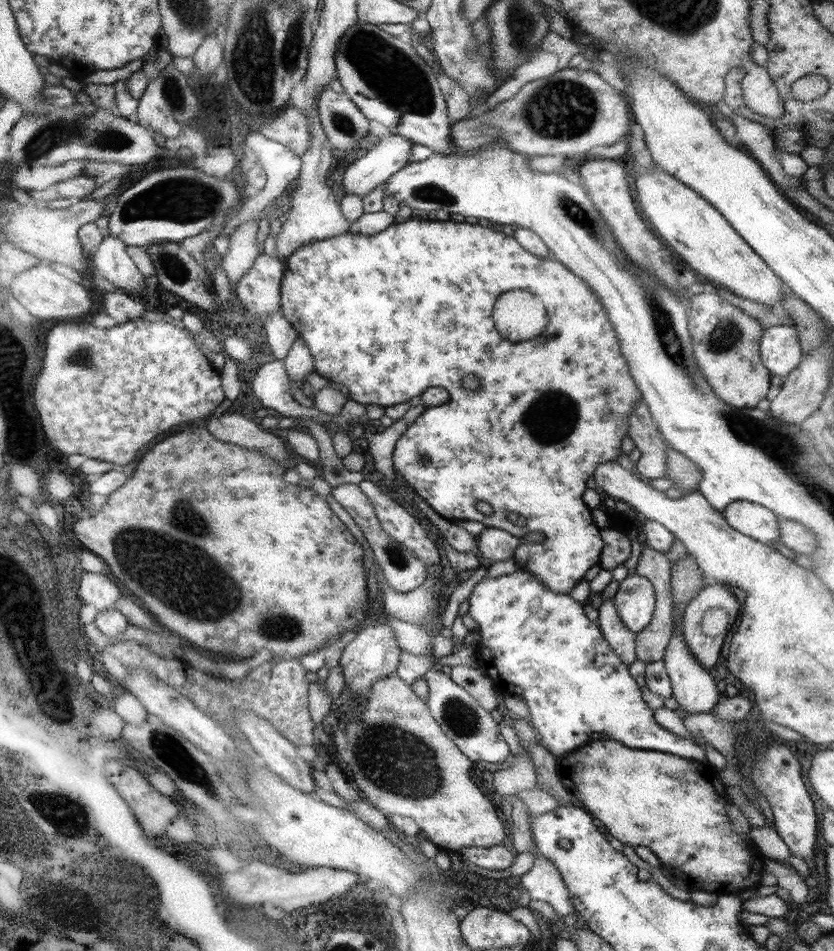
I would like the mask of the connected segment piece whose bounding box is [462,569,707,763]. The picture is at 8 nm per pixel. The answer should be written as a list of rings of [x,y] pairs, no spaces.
[[[517,569],[512,573],[497,578],[487,578],[485,576],[481,578],[473,587],[462,611],[467,612],[467,614],[475,620],[477,625],[479,625],[476,632],[479,633],[481,638],[479,642],[475,644],[479,668],[491,679],[492,684],[495,685],[503,695],[509,694],[509,696],[519,696],[519,698],[523,699],[529,712],[531,726],[534,728],[534,731],[541,736],[539,744],[547,749],[554,757],[559,758],[559,756],[565,755],[569,751],[573,751],[577,747],[587,744],[588,740],[591,738],[598,737],[600,734],[607,734],[611,740],[620,742],[630,749],[671,754],[673,756],[679,756],[679,758],[695,760],[695,762],[699,763],[707,762],[701,746],[695,744],[695,742],[691,740],[687,740],[687,738],[679,738],[677,734],[667,732],[665,728],[661,728],[661,726],[655,722],[655,718],[653,718],[654,711],[647,707],[647,704],[643,701],[639,686],[637,686],[629,674],[628,665],[623,664],[623,662],[619,660],[619,656],[611,650],[611,647],[605,642],[605,639],[603,639],[595,622],[585,617],[585,613],[583,613],[583,604],[579,604],[579,602],[575,601],[568,594],[557,594],[555,590],[545,588],[535,576],[531,576],[531,574],[525,572],[525,570]]]

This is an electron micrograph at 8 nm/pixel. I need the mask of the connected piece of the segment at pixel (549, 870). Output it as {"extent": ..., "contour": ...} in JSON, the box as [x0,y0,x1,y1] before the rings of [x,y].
{"extent":[520,855,578,917],"contour":[[[535,855],[533,865],[520,876],[520,882],[529,893],[530,900],[549,904],[553,912],[561,917],[572,912],[578,916],[559,871],[547,857]]]}

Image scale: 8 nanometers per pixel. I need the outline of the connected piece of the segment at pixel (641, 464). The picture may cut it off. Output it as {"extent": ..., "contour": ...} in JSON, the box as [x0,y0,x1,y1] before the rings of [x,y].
{"extent":[627,401,665,481],"contour":[[[643,401],[635,405],[627,417],[629,429],[627,438],[631,438],[640,457],[636,463],[637,472],[647,481],[665,477],[665,444],[655,421],[651,418]]]}

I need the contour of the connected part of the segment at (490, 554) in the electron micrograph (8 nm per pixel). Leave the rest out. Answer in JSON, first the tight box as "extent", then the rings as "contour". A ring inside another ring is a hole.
{"extent":[475,528,519,564],"contour":[[[484,528],[475,536],[477,538],[476,554],[490,564],[502,562],[512,557],[519,540],[503,530]]]}

